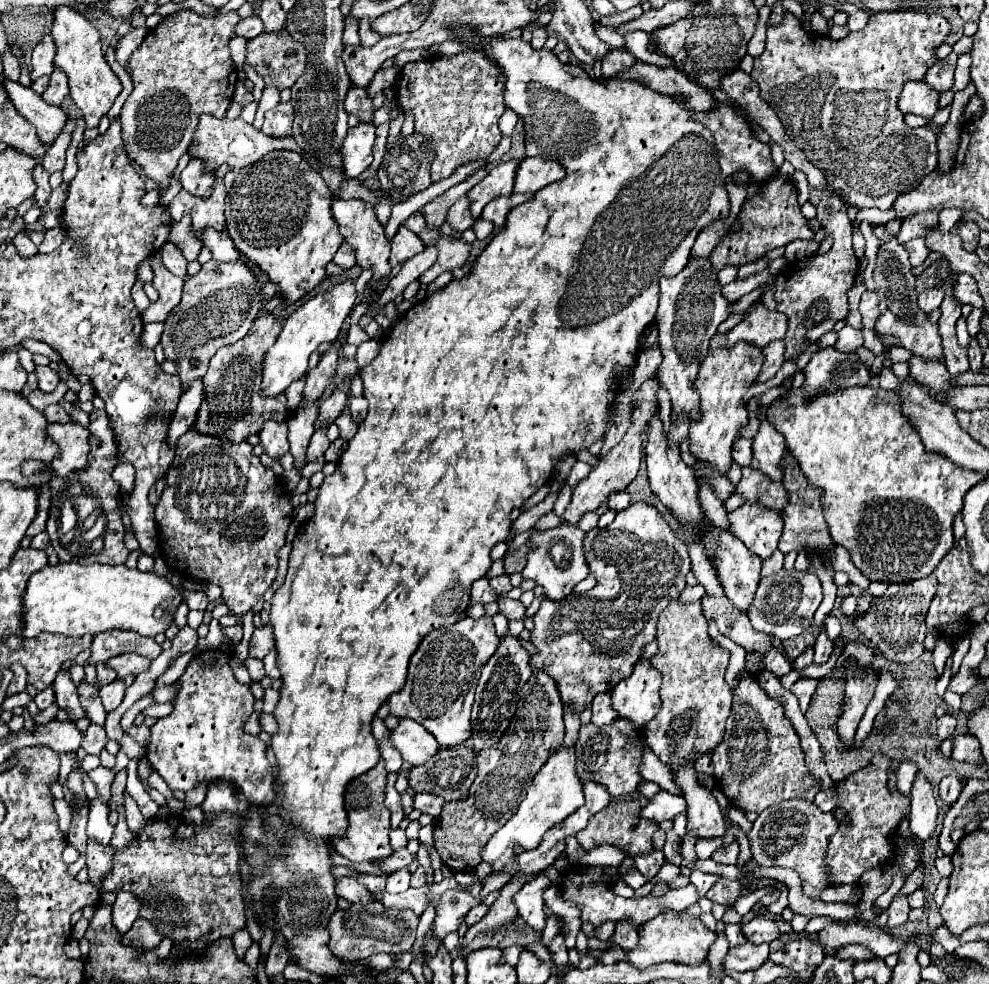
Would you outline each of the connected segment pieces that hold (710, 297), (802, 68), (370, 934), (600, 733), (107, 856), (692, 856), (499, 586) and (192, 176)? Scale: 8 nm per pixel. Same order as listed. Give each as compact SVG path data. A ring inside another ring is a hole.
M690 258L684 272L674 278L660 278L660 306L656 326L660 330L662 364L656 376L672 396L672 416L686 412L690 418L698 412L698 394L694 388L700 362L708 352L708 342L720 322L730 316L730 304L722 296L722 286L708 258Z
M786 12L780 26L768 26L766 50L754 60L752 78L760 86L760 98L774 108L792 142L824 172L834 188L840 188L848 200L856 200L858 208L888 210L898 194L916 188L938 166L938 130L948 122L950 106L936 112L932 126L910 128L896 102L904 82L925 78L937 60L936 48L940 42L944 44L948 34L950 24L940 14L880 12L870 16L864 30L850 32L842 40L832 40L828 36L810 36L802 30L800 20Z
M380 902L352 904L348 910L336 910L328 922L330 950L340 960L352 960L352 962L368 960L372 954L378 952L386 952L386 954L410 952L416 940L418 922L420 916L416 916L412 910L394 910L382 906Z
M618 718L610 726L580 726L580 738L576 742L576 774L582 782L598 782L604 784L606 790L618 796L630 796L638 792L638 784L642 782L638 774L638 764L642 758L642 746L646 744L644 732L636 730L628 720Z
M88 838L88 848L86 848L86 860L88 860L88 876L90 882L100 888L100 880L106 872L112 870L112 856L114 848L111 845L98 844L94 838Z
M684 836L684 844L682 844L682 858L688 860L690 864L694 864L694 862L698 860L698 856L696 856L696 852L694 852L694 840L688 838L688 836Z
M496 576L490 580L490 586L496 594L506 594L512 590L512 584L510 584L510 578L508 576Z
M190 160L182 172L182 188L198 198L208 198L214 188L214 174L204 174L204 164L200 160Z

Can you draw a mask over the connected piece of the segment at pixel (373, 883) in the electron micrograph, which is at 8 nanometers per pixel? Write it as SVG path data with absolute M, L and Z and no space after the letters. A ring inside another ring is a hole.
M358 873L354 876L361 884L364 884L371 893L382 892L386 887L386 877L375 876L367 873Z

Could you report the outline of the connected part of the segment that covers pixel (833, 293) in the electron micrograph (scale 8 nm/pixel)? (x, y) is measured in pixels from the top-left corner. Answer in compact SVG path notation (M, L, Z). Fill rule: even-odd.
M812 190L810 202L818 212L818 222L832 236L834 244L826 254L810 256L802 262L788 264L788 274L780 274L774 280L774 300L776 310L788 316L788 332L784 336L784 356L786 360L796 360L812 342L816 342L822 334L830 332L838 320L848 316L848 290L854 286L860 266L852 250L852 224L846 214L846 206L840 198L824 192Z

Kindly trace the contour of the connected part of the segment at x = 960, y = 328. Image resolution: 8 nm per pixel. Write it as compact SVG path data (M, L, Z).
M959 318L956 323L956 337L958 340L958 344L960 346L967 348L969 342L970 342L970 335L967 330L967 324L966 320L964 318Z

